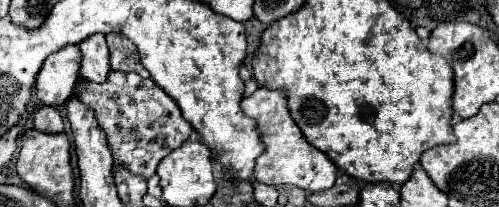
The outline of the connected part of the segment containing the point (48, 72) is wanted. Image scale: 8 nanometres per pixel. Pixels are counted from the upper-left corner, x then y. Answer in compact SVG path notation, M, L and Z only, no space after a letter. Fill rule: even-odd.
M75 44L61 48L59 52L51 54L39 74L37 74L37 98L47 106L59 106L73 94L73 84L79 80L79 68L81 68L81 52Z

